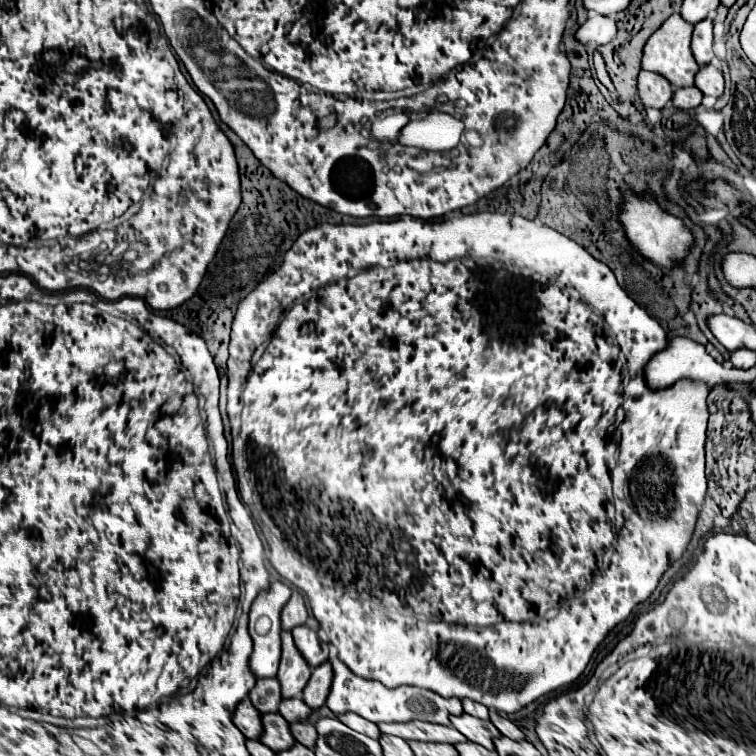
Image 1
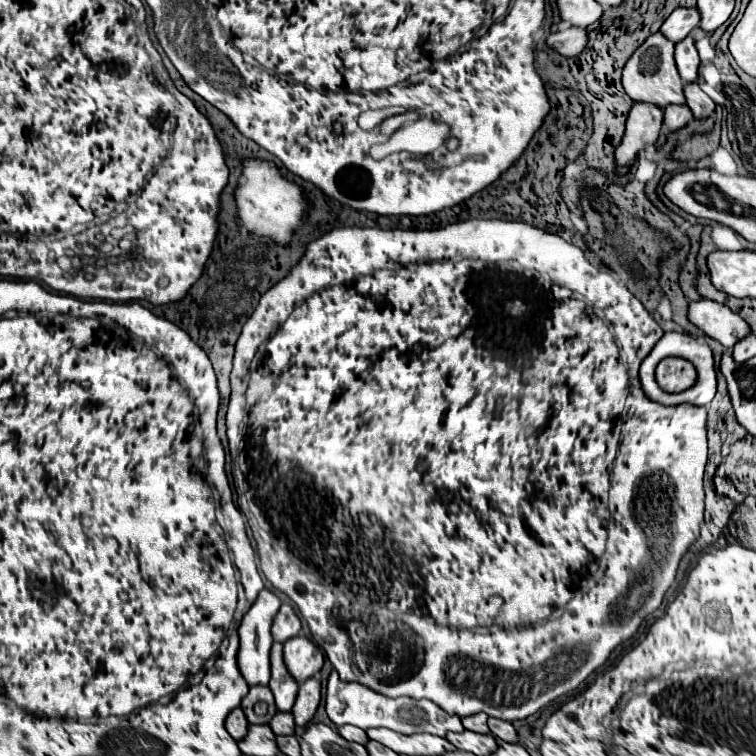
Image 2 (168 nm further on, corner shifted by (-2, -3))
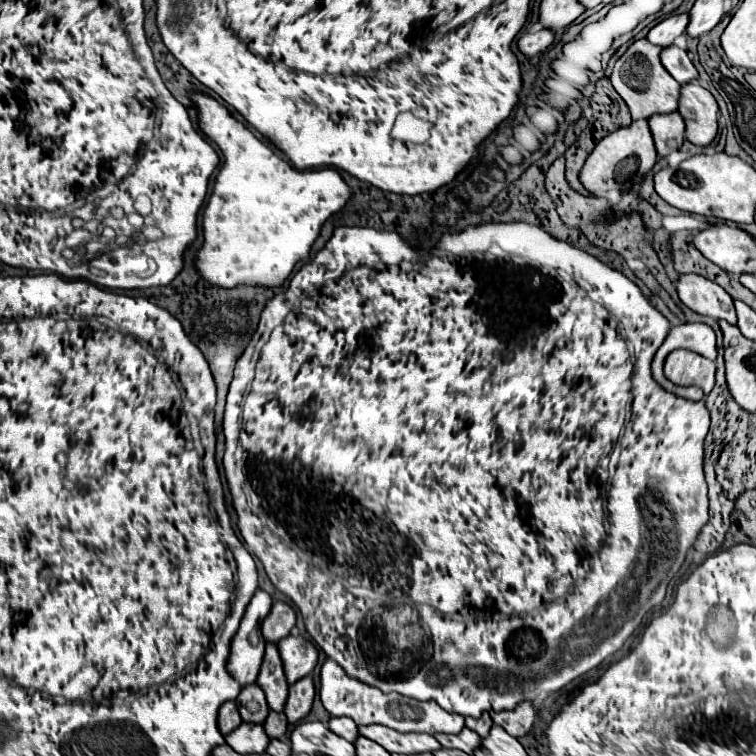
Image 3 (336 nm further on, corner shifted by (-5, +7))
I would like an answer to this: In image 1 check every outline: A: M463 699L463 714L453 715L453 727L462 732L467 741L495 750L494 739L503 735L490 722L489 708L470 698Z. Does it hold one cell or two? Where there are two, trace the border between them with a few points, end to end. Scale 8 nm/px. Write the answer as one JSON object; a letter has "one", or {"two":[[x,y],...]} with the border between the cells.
{"A":{"two":[[463,713],[467,712],[476,717],[488,719]]}}

